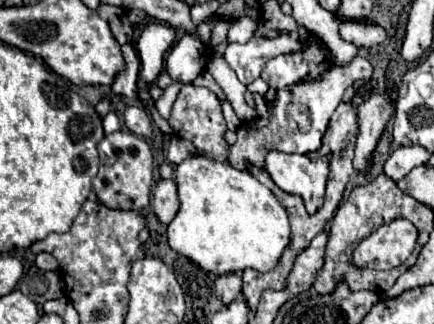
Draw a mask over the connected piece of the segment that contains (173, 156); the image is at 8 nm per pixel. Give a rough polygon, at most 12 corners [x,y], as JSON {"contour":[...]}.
{"contour":[[170,138],[166,158],[182,164],[186,158],[200,156],[190,140]]}

